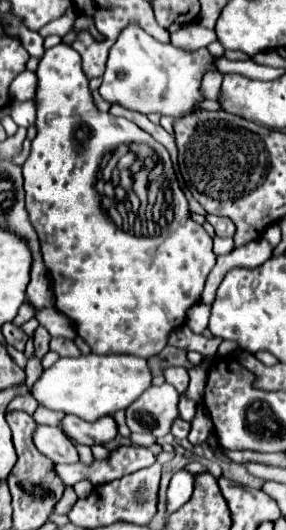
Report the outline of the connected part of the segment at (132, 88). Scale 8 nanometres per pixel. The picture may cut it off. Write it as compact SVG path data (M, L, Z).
M132 23L122 29L118 41L112 47L104 71L104 81L98 91L106 101L120 103L132 111L146 115L156 111L160 115L184 117L192 113L194 105L202 99L200 79L208 69L214 69L208 49L198 49L192 53L178 47L174 49L174 45L156 41L152 35L140 29L140 25Z

